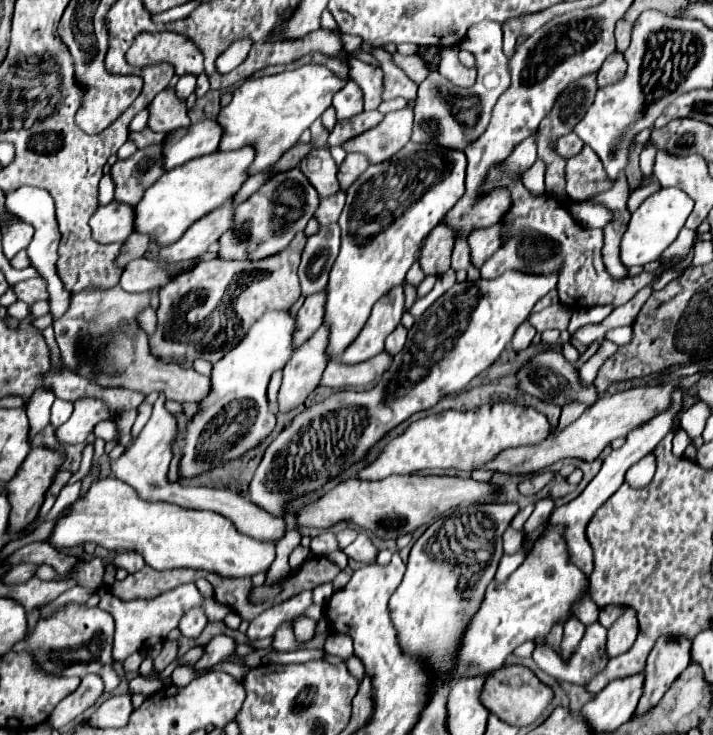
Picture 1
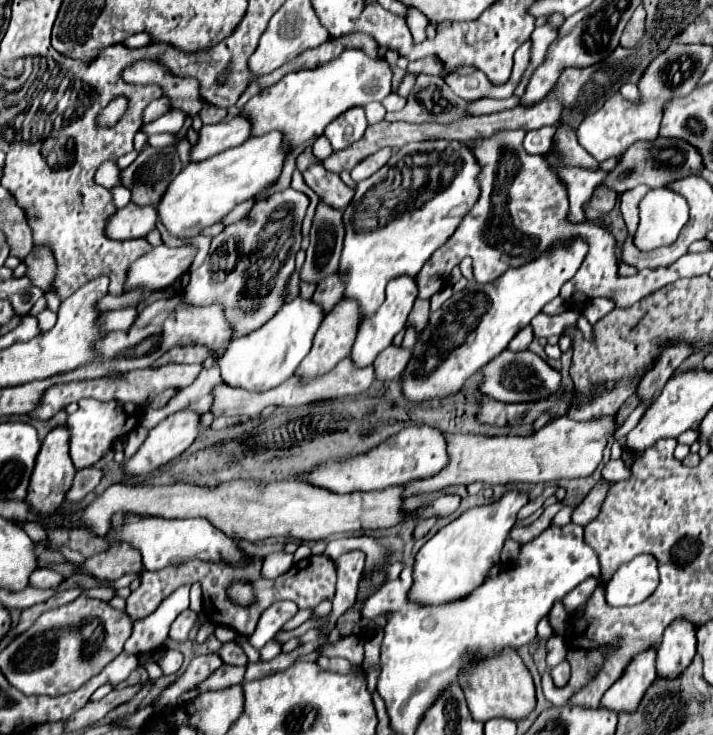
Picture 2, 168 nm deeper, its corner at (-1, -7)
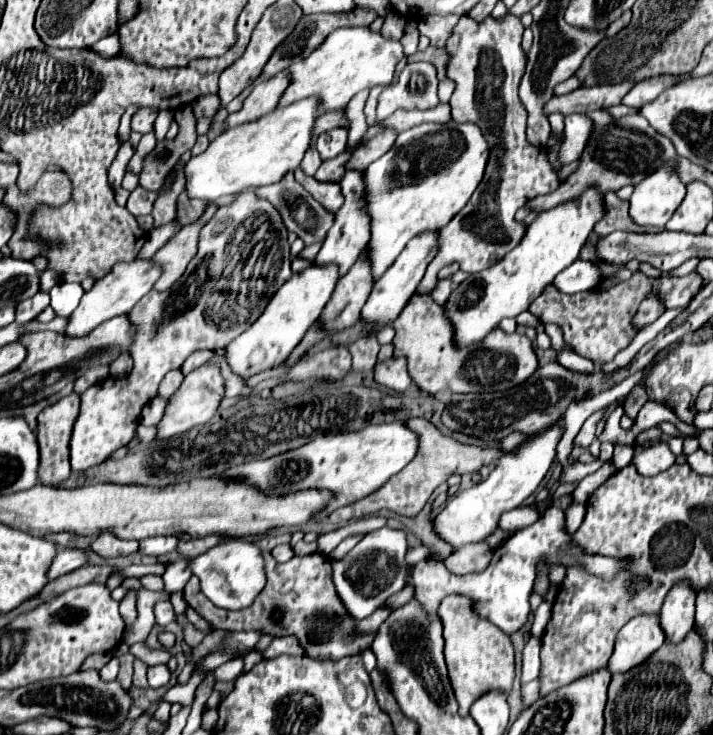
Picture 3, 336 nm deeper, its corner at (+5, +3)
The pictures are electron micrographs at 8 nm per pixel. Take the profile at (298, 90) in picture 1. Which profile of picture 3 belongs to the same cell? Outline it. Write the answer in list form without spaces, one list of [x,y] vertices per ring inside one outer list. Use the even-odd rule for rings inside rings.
[[[370,28],[334,30],[306,60],[290,66],[292,82],[286,88],[280,106],[292,104],[294,100],[302,100],[306,96],[320,96],[322,114],[332,110],[344,110],[350,98],[360,90],[390,84],[400,58],[404,58],[400,40],[382,38]]]

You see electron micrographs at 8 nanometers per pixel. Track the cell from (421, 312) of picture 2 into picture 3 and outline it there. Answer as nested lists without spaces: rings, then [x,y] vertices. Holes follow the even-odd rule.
[[[412,296],[392,326],[396,330],[394,356],[404,356],[408,360],[410,378],[430,396],[440,390],[450,390],[454,394],[502,392],[522,384],[538,368],[532,342],[516,332],[504,334],[496,328],[486,336],[486,340],[458,348],[454,344],[454,328],[450,328],[450,322],[442,316],[442,306],[438,306],[430,296]]]

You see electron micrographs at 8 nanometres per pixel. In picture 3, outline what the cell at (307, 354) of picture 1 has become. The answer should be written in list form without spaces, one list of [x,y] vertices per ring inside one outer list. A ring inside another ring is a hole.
[[[362,254],[350,272],[338,280],[334,294],[320,316],[324,328],[336,334],[338,330],[352,326],[360,318],[360,310],[366,304],[372,286],[374,276],[370,260],[366,254]]]

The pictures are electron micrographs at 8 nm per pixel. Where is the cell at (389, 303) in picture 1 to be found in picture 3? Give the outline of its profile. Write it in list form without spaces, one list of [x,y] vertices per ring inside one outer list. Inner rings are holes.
[[[422,232],[422,236],[416,236],[414,240],[410,240],[410,244],[404,248],[404,252],[398,256],[398,260],[384,272],[384,276],[380,276],[370,292],[368,302],[362,308],[362,318],[366,322],[372,322],[376,328],[392,322],[398,318],[398,314],[402,312],[402,308],[406,306],[406,300],[410,300],[410,296],[416,292],[428,262],[434,260],[434,256],[440,250],[440,232]]]

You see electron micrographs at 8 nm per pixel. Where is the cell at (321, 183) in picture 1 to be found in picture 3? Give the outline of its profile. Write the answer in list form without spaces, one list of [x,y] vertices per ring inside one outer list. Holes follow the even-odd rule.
[[[300,168],[294,172],[294,178],[314,196],[314,200],[318,200],[324,208],[328,208],[328,212],[336,212],[342,206],[344,196],[342,196],[338,184],[318,182],[316,178],[308,178],[308,176],[304,176],[304,172]]]

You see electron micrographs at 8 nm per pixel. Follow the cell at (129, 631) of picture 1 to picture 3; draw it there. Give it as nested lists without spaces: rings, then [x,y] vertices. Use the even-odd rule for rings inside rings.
[[[176,560],[166,568],[166,574],[162,576],[166,582],[166,592],[182,592],[186,582],[190,580],[190,562],[188,560]]]

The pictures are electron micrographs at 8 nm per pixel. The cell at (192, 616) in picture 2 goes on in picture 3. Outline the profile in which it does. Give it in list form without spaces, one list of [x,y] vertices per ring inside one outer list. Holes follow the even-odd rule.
[[[162,600],[162,602],[156,602],[154,606],[154,616],[156,616],[156,622],[160,626],[166,626],[174,620],[174,608],[170,604],[170,600]]]

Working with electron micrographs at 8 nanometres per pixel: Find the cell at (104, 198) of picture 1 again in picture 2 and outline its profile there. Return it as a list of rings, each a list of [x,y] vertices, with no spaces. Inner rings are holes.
[[[124,186],[110,188],[110,194],[112,194],[112,200],[114,200],[116,208],[122,208],[122,206],[126,206],[130,202],[130,190],[124,188]]]

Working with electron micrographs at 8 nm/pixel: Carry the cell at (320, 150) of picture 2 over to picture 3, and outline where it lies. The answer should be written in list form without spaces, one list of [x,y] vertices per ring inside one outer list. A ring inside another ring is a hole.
[[[310,148],[308,152],[306,152],[306,156],[304,156],[304,160],[302,160],[302,172],[306,174],[306,176],[314,176],[316,174],[316,170],[320,168],[320,164],[322,164],[322,160],[320,160],[320,156],[318,156],[318,152],[316,152],[316,148]]]

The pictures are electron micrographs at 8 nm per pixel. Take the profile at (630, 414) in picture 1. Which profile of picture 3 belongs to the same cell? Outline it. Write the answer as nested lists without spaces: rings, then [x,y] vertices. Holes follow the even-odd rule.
[[[410,418],[404,422],[412,432],[418,432],[418,456],[414,456],[414,460],[410,464],[406,464],[406,468],[402,468],[402,472],[398,472],[398,476],[392,476],[380,490],[376,490],[374,494],[366,496],[364,500],[358,500],[354,504],[350,504],[348,508],[340,508],[330,516],[330,522],[334,524],[344,524],[350,520],[358,520],[362,516],[370,516],[378,510],[390,510],[396,512],[400,516],[416,516],[424,504],[428,502],[430,494],[448,480],[448,476],[452,474],[468,474],[468,472],[478,472],[482,466],[498,460],[504,452],[498,450],[498,446],[464,446],[460,442],[456,442],[450,436],[440,434],[440,430],[430,424],[424,418]]]

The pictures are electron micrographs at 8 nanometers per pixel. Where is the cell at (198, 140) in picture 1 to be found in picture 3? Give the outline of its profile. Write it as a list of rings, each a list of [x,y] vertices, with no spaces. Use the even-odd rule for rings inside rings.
[[[282,70],[278,72],[278,76],[258,84],[250,96],[244,100],[244,106],[240,112],[236,114],[230,114],[228,120],[226,120],[226,128],[232,128],[232,126],[238,126],[238,124],[246,124],[246,122],[252,122],[268,112],[272,112],[280,98],[282,98],[282,92],[290,86],[290,72],[288,70]]]

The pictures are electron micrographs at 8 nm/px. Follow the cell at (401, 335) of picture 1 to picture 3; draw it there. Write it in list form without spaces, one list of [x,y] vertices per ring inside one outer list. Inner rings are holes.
[[[390,358],[386,362],[378,362],[374,368],[374,380],[394,392],[406,392],[406,388],[412,384],[404,358]]]

